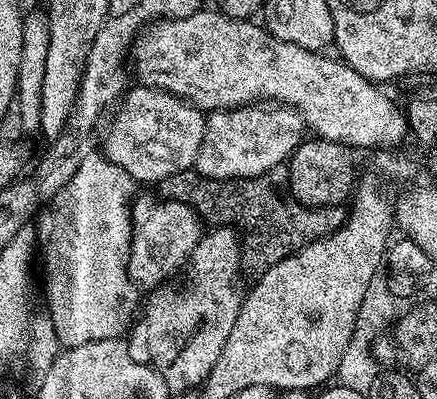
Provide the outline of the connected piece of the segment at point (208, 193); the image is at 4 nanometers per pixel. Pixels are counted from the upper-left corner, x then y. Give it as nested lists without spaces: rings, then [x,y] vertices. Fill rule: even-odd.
[[[193,168],[168,176],[157,183],[156,190],[163,198],[172,198],[193,208],[203,223],[211,227],[235,227],[242,243],[245,269],[253,272],[266,270],[317,238],[336,232],[345,224],[348,213],[345,205],[321,208],[302,206],[289,189],[278,186],[278,182],[262,182],[262,186],[249,178],[231,178],[229,182],[221,182],[215,178],[205,178]]]

